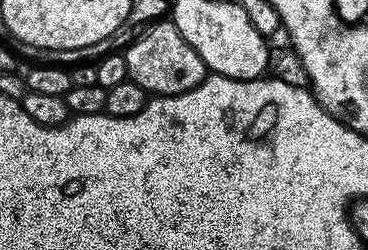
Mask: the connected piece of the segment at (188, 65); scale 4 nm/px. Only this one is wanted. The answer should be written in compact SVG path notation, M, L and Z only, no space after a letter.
M172 20L152 22L148 28L138 33L141 34L130 45L128 42L123 52L129 72L128 80L139 83L139 87L143 87L146 93L153 97L170 97L191 91L205 81L207 70L203 59L199 59L199 51L195 51L195 47L191 47L191 43L179 35Z

